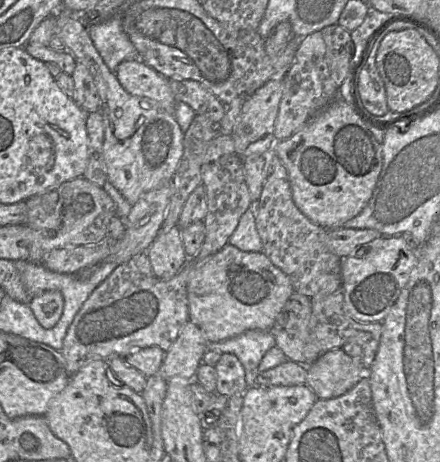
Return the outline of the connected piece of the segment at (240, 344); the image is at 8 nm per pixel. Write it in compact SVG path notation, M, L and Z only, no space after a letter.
M249 330L221 342L209 343L207 350L234 354L244 368L247 387L251 387L257 384L258 366L263 356L275 345L273 332Z

